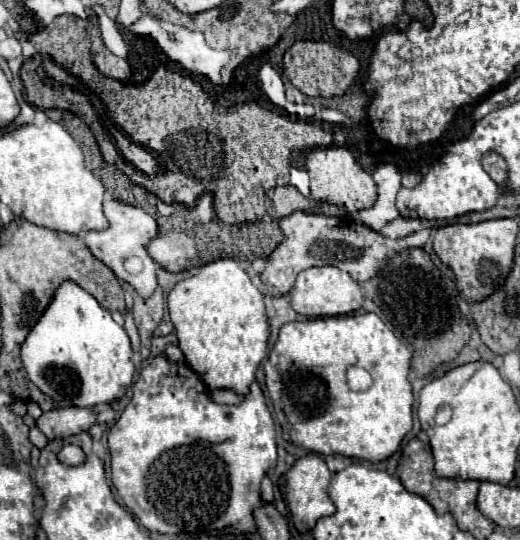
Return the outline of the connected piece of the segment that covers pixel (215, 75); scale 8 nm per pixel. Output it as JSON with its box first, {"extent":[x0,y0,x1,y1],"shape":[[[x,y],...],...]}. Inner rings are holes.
{"extent":[129,16,229,84],"shape":[[[145,16],[145,18],[141,18],[141,20],[135,22],[129,30],[131,30],[133,34],[139,34],[139,36],[147,34],[147,36],[155,38],[157,44],[161,46],[161,50],[163,50],[171,60],[183,64],[183,68],[187,68],[187,70],[191,70],[191,72],[195,72],[195,74],[203,74],[203,76],[207,76],[213,84],[221,84],[221,76],[219,76],[219,72],[221,72],[223,64],[227,64],[227,60],[229,60],[229,52],[227,52],[227,50],[215,50],[215,48],[207,46],[205,36],[203,36],[201,32],[191,32],[191,30],[187,30],[184,26],[173,26],[173,36],[171,36],[165,28],[161,28],[159,20],[153,18],[153,16]]]}

